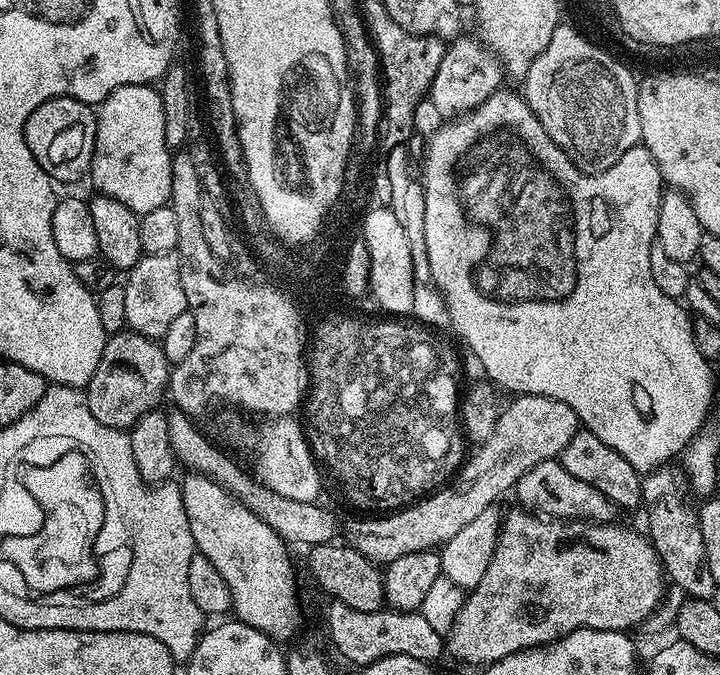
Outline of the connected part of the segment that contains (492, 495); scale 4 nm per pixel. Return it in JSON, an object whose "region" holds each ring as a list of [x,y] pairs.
{"region":[[[520,394],[509,400],[512,401],[509,404],[507,401],[501,407],[500,417],[494,426],[494,434],[490,434],[490,438],[486,438],[486,442],[475,449],[476,453],[472,457],[469,455],[463,461],[462,467],[455,473],[451,483],[399,510],[392,510],[387,514],[372,514],[374,516],[369,520],[356,520],[349,528],[347,525],[347,543],[351,547],[357,548],[365,558],[377,566],[386,566],[394,558],[402,558],[402,554],[439,549],[447,540],[454,538],[454,534],[458,534],[458,530],[462,530],[462,526],[466,526],[466,522],[472,521],[478,514],[482,514],[482,510],[493,507],[499,496],[504,496],[507,492],[511,493],[515,489],[516,483],[522,478],[522,474],[534,470],[534,466],[538,466],[542,462],[557,459],[566,446],[566,442],[570,442],[570,438],[576,432],[581,431],[582,425],[574,414],[574,410],[558,398]]]}

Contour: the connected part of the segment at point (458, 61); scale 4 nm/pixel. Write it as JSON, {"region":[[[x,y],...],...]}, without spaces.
{"region":[[[456,38],[445,47],[442,66],[438,66],[438,74],[434,74],[434,82],[430,89],[430,101],[444,118],[463,116],[472,111],[492,93],[501,87],[502,69],[500,61],[480,43],[479,39],[464,40]]]}

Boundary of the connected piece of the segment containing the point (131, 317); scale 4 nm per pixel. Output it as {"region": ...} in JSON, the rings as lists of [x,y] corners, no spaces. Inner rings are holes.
{"region":[[[175,252],[166,254],[145,254],[133,266],[127,269],[128,280],[123,281],[124,293],[126,294],[126,325],[131,331],[142,334],[146,338],[157,342],[163,341],[166,330],[174,323],[174,318],[178,314],[188,311],[186,302],[186,290],[182,290],[182,274],[180,273],[180,263]]]}

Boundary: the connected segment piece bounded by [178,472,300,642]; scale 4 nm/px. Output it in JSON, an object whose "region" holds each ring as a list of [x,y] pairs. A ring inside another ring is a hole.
{"region":[[[188,472],[185,480],[178,484],[182,494],[182,504],[186,506],[186,518],[190,522],[190,534],[194,534],[197,553],[210,562],[226,582],[232,599],[231,611],[235,619],[243,624],[262,630],[277,642],[285,642],[296,632],[300,624],[300,600],[296,597],[296,572],[292,569],[292,560],[288,557],[289,545],[277,532],[270,530],[258,514],[250,514],[238,498],[234,498],[222,486],[218,486],[210,478],[197,472]]]}

